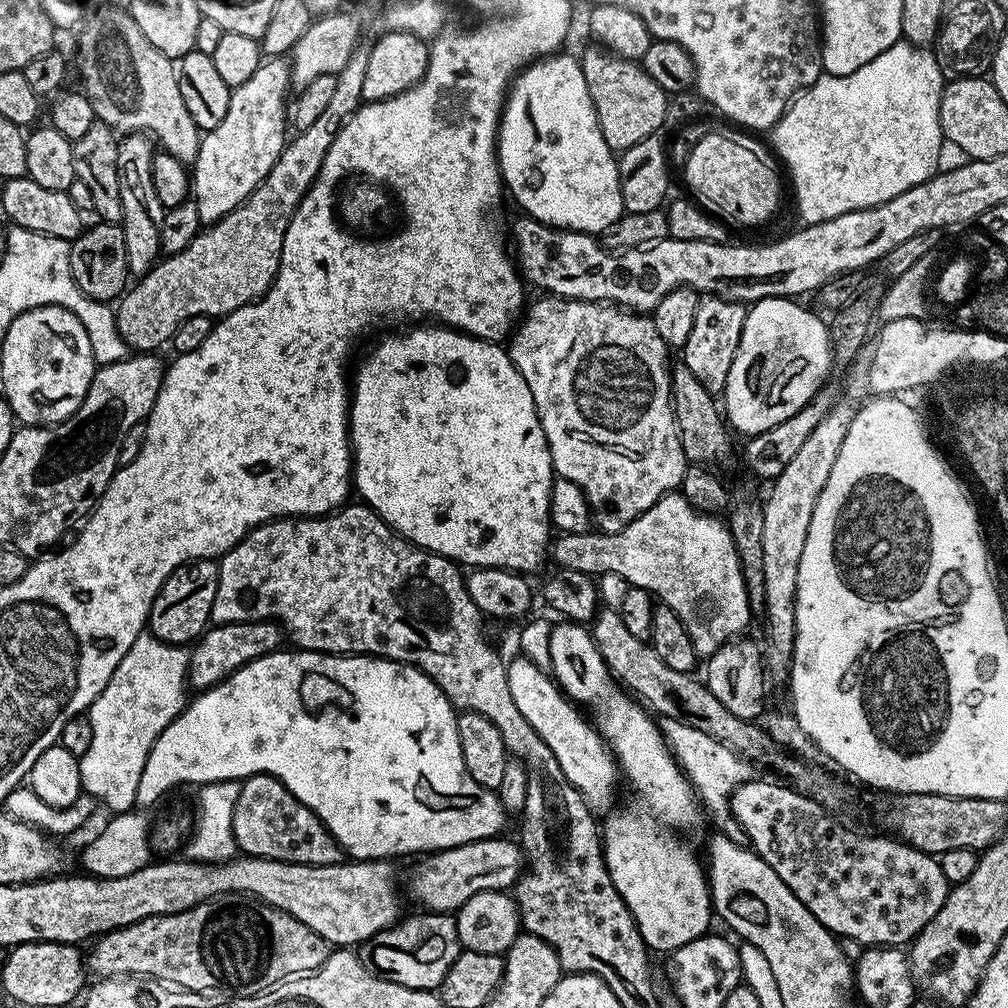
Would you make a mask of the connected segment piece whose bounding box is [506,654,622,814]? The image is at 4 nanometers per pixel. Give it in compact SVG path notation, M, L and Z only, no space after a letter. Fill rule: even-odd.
M516 654L512 661L507 661L506 667L510 698L514 706L518 706L518 714L522 714L522 718L534 726L538 738L550 746L550 754L554 754L562 774L566 774L566 782L570 782L570 786L582 794L593 814L613 811L617 807L616 783L621 783L622 773L604 737L589 723L585 713L564 695L555 679L528 656Z

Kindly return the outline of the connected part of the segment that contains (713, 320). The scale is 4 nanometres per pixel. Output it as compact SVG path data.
M700 296L698 310L694 314L694 327L690 329L690 338L686 338L682 349L682 363L688 367L690 374L706 386L713 394L723 393L726 378L730 374L730 362L738 350L742 338L745 305L739 300L727 300L721 296Z

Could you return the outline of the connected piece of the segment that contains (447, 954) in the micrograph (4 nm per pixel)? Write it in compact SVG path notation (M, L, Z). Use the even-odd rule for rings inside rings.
M431 910L423 914L425 916L405 915L391 928L382 929L359 945L360 960L375 976L407 988L439 989L442 978L446 978L446 970L454 966L454 958L462 951L456 918L447 912Z

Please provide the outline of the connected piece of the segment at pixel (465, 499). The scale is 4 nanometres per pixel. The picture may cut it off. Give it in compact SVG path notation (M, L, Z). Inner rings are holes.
M412 326L409 328L412 329L410 329L409 332L402 333L401 336L386 337L357 368L354 368L354 379L350 384L348 435L352 445L352 475L354 477L355 491L357 493L360 491L359 499L367 504L369 508L374 509L387 524L391 524L405 540L411 540L413 544L424 548L427 552L436 552L439 556L444 556L447 560L454 560L461 566L471 566L472 568L505 568L511 572L532 574L532 571L534 571L543 560L547 561L550 556L550 541L554 536L552 519L550 518L550 494L552 493L554 473L552 471L550 450L546 442L546 434L540 425L540 419L536 413L536 407L534 406L534 398L530 394L530 386L526 386L526 378L522 378L522 374L518 374L518 370L513 366L507 351L505 351L499 343L490 340L478 340L475 336L467 336L464 332L458 332L455 328L449 328L447 326Z

